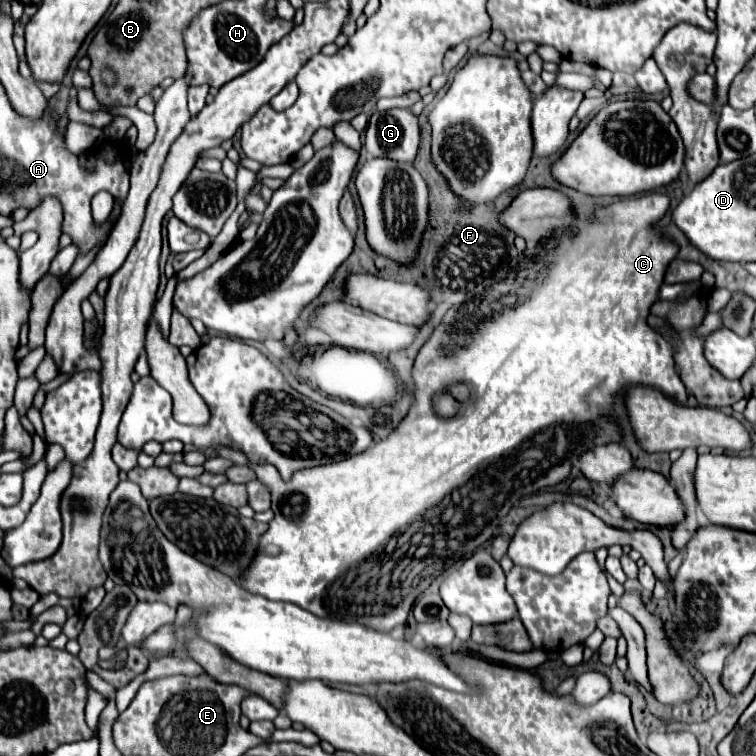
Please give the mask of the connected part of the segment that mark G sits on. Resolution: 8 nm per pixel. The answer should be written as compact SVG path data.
M410 109L374 111L366 127L364 147L370 157L388 157L392 161L412 163L420 145L418 117Z

